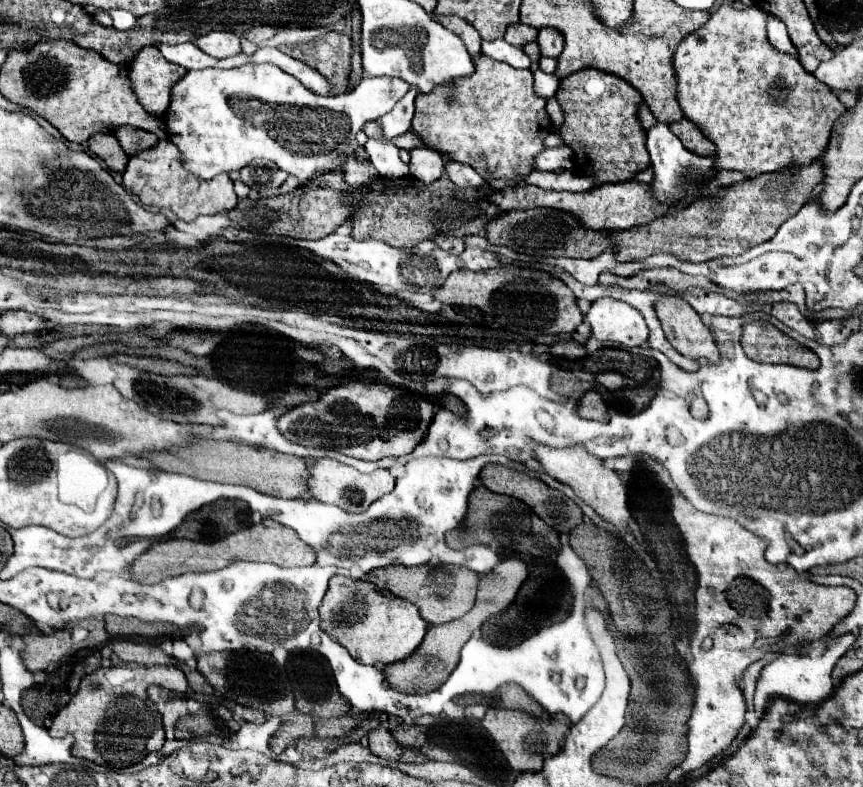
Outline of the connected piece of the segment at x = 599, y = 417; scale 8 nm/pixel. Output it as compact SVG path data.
M587 391L581 401L579 401L579 407L577 407L577 413L583 417L583 419L591 419L591 421L601 421L601 423L607 423L609 421L609 415L607 415L607 407L601 399L601 395L597 391Z

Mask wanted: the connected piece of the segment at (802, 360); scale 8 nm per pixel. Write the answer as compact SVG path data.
M755 321L743 327L741 347L745 355L759 363L785 363L803 369L817 369L819 357L781 333L771 323Z

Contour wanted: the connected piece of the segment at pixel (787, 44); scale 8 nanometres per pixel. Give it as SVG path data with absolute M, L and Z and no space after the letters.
M769 15L769 19L767 19L767 35L769 35L769 43L771 43L777 51L797 57L797 49L795 49L795 45L793 45L791 39L789 39L787 27L785 27L779 19L775 19L775 17L771 17L771 15Z

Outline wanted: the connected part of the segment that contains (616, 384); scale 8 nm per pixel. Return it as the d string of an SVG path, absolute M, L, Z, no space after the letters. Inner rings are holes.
M599 373L595 377L595 381L601 383L609 391L615 391L615 389L619 389L623 385L623 377L619 373Z

